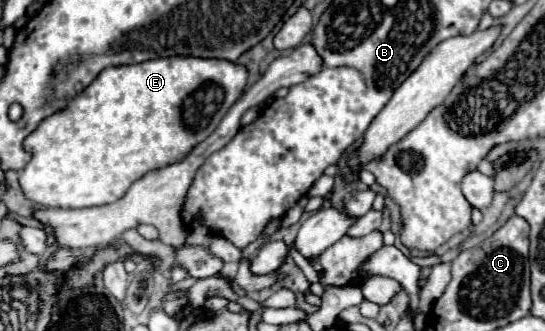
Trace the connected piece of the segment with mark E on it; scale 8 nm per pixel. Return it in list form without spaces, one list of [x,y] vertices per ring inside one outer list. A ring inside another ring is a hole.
[[[165,57],[165,59],[153,59],[153,61],[143,61],[143,63],[135,63],[135,65],[123,65],[123,67],[109,67],[107,71],[101,71],[97,75],[97,79],[77,97],[73,97],[65,109],[53,113],[51,117],[43,119],[39,123],[39,127],[23,141],[25,151],[31,153],[31,161],[25,165],[25,169],[19,175],[19,185],[21,191],[25,193],[25,197],[33,203],[45,205],[45,207],[61,207],[61,209],[83,209],[83,207],[97,207],[97,205],[107,205],[107,203],[115,203],[117,199],[121,199],[127,191],[127,187],[131,187],[131,183],[135,183],[135,179],[141,179],[147,171],[157,171],[159,167],[167,167],[171,163],[179,163],[179,159],[185,159],[203,139],[207,139],[207,135],[211,135],[211,131],[215,131],[215,127],[219,125],[219,121],[223,119],[223,115],[231,109],[231,105],[241,97],[243,89],[247,83],[247,69],[231,63],[231,61],[221,61],[221,59],[195,59],[195,57]]]

